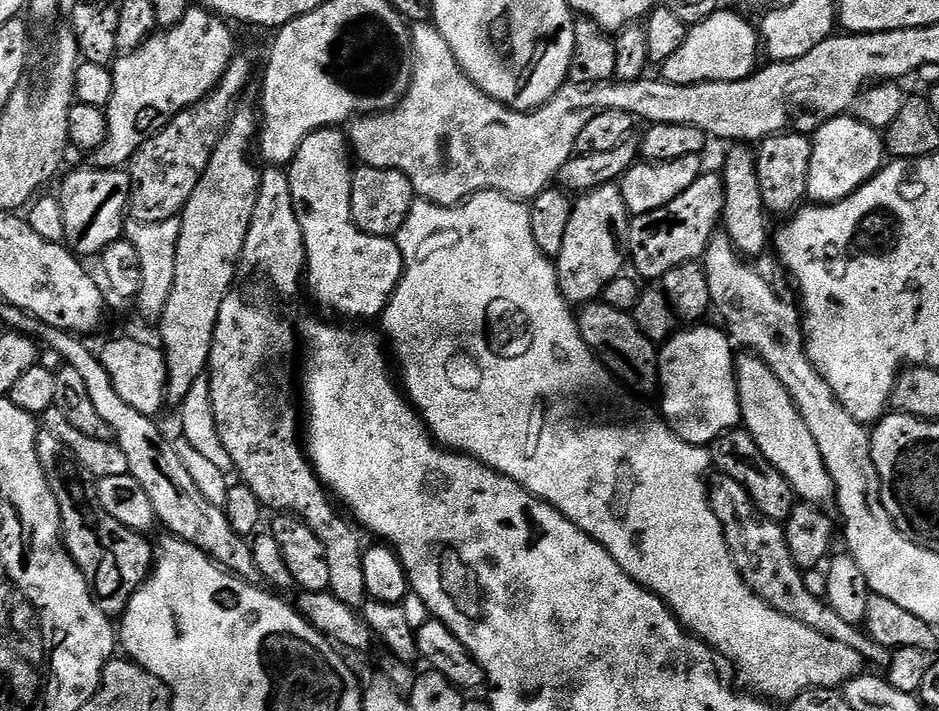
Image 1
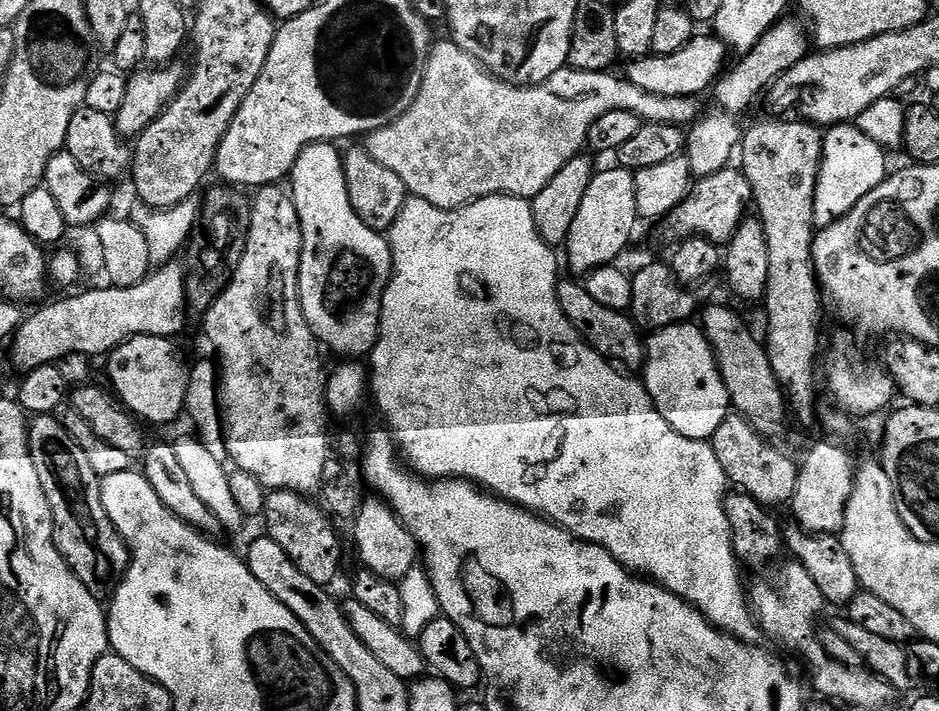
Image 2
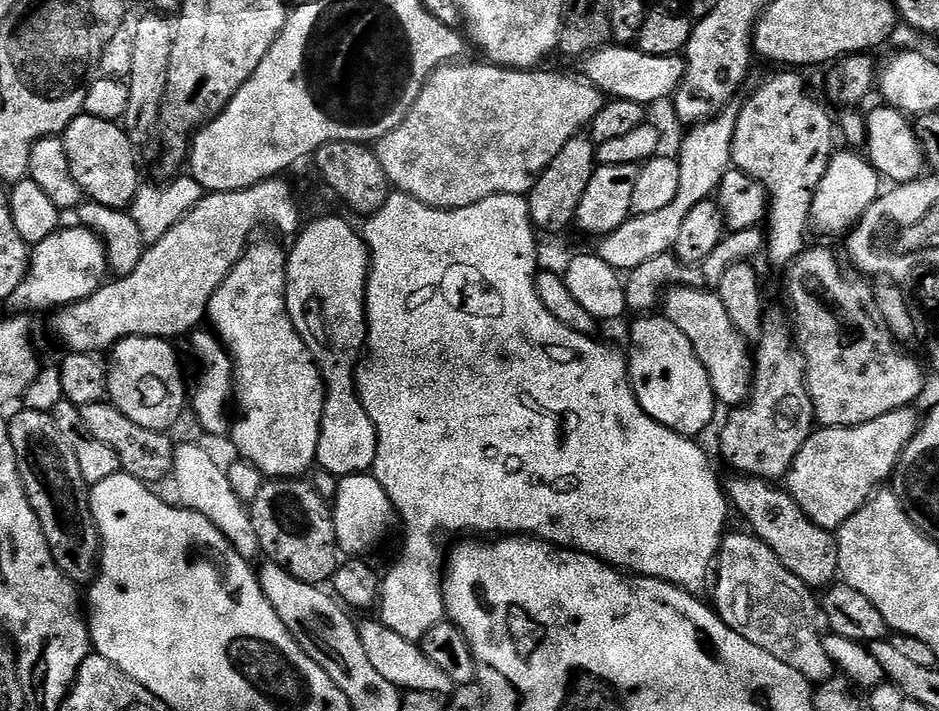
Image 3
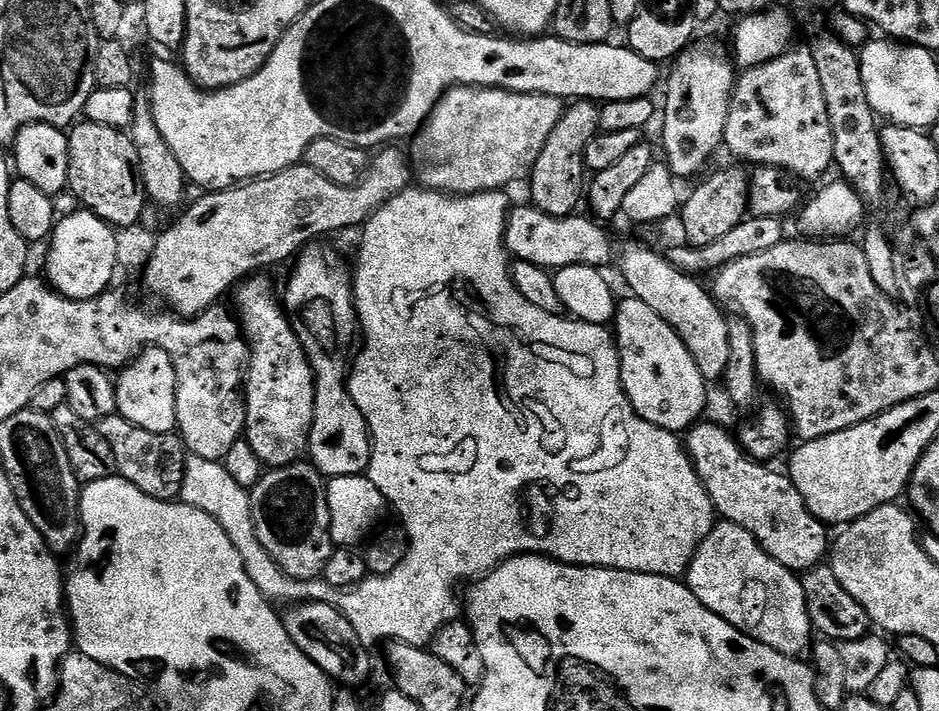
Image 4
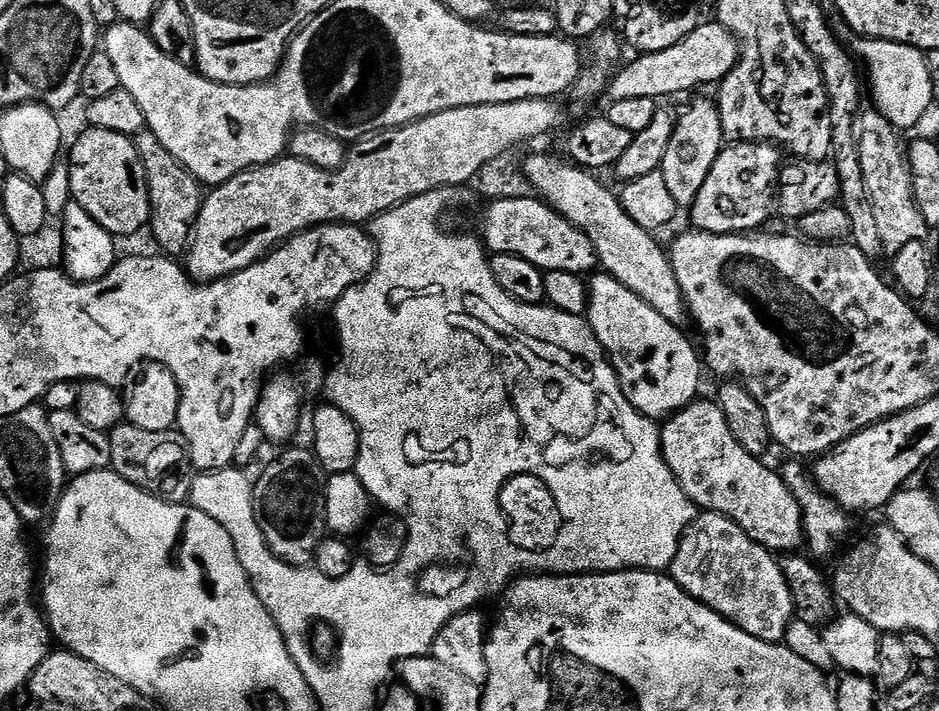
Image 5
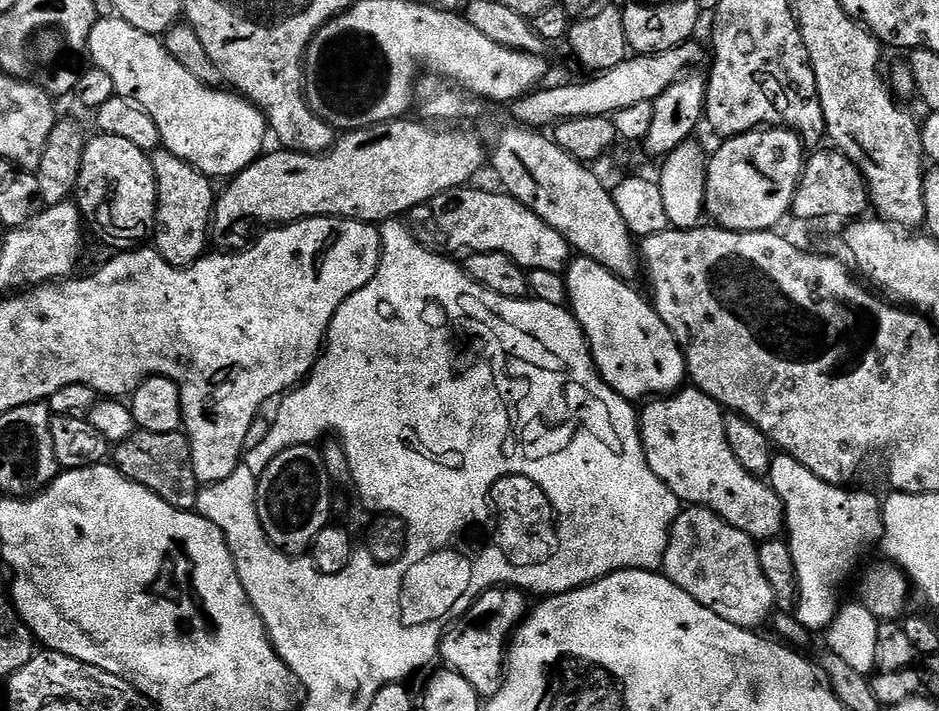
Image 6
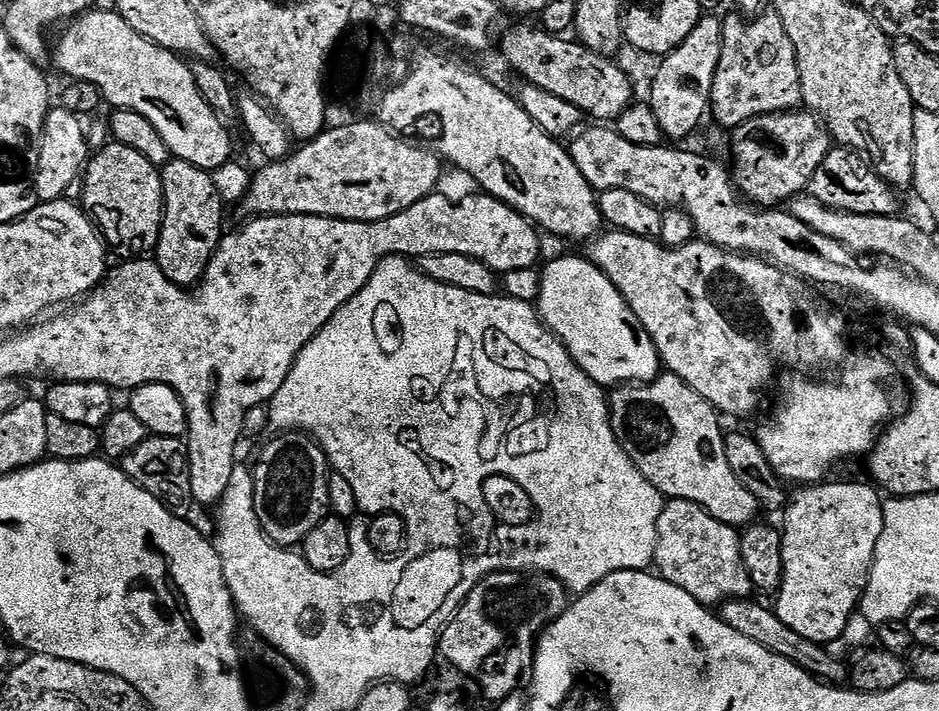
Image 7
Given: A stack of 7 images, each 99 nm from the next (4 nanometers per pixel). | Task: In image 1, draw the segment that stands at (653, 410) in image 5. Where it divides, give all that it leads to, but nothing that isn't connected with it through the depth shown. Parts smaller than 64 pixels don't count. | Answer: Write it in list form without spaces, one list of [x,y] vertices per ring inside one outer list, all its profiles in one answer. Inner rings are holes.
[[[688,326],[683,329],[685,332],[676,330],[667,341],[659,345],[659,411],[668,427],[678,434],[678,438],[682,438],[687,444],[711,446],[724,432],[733,431],[741,423],[740,399],[736,389],[737,357],[732,356],[734,344],[727,331],[700,327],[704,326]]]

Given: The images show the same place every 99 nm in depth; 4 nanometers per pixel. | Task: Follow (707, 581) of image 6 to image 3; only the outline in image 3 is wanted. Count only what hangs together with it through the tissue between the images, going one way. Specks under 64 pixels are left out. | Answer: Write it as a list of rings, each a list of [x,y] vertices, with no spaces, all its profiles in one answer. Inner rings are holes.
[[[736,532],[733,536],[732,533],[725,535],[720,542],[720,554],[714,565],[714,583],[711,585],[711,603],[717,614],[722,618],[722,622],[726,622],[726,626],[730,626],[730,630],[742,634],[742,638],[754,642],[754,646],[762,646],[762,650],[774,654],[778,662],[786,662],[786,666],[793,668],[805,680],[827,680],[834,667],[824,649],[822,632],[816,629],[816,616],[818,620],[822,608],[817,597],[816,600],[812,597],[815,596],[813,589],[802,583],[794,574],[790,574],[790,570],[782,566],[782,562],[774,554],[774,550],[770,550],[770,546],[766,546],[754,534],[744,532]]]

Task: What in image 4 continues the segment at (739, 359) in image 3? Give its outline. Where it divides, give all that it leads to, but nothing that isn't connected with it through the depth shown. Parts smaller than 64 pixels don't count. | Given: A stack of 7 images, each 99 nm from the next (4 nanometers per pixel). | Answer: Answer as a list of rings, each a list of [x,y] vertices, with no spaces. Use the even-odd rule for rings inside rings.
[[[628,244],[621,252],[619,249],[618,264],[619,260],[620,272],[632,291],[629,293],[635,299],[646,302],[654,314],[662,317],[676,331],[686,350],[690,350],[690,358],[694,358],[702,378],[706,382],[723,381],[726,362],[730,362],[729,317],[724,316],[725,309],[711,291],[705,285],[703,288],[695,275],[675,268],[667,255],[660,253],[659,256],[644,244]]]

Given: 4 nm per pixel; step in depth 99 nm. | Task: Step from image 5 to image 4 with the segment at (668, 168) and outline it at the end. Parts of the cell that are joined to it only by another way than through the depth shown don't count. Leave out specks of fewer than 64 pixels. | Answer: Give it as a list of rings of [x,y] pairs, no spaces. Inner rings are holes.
[[[689,47],[678,62],[671,65],[672,73],[666,76],[668,89],[664,92],[664,104],[662,100],[666,163],[677,178],[699,177],[705,171],[703,168],[708,159],[716,151],[721,151],[732,92],[738,79],[737,69],[725,53],[724,57],[712,48],[696,47]]]

